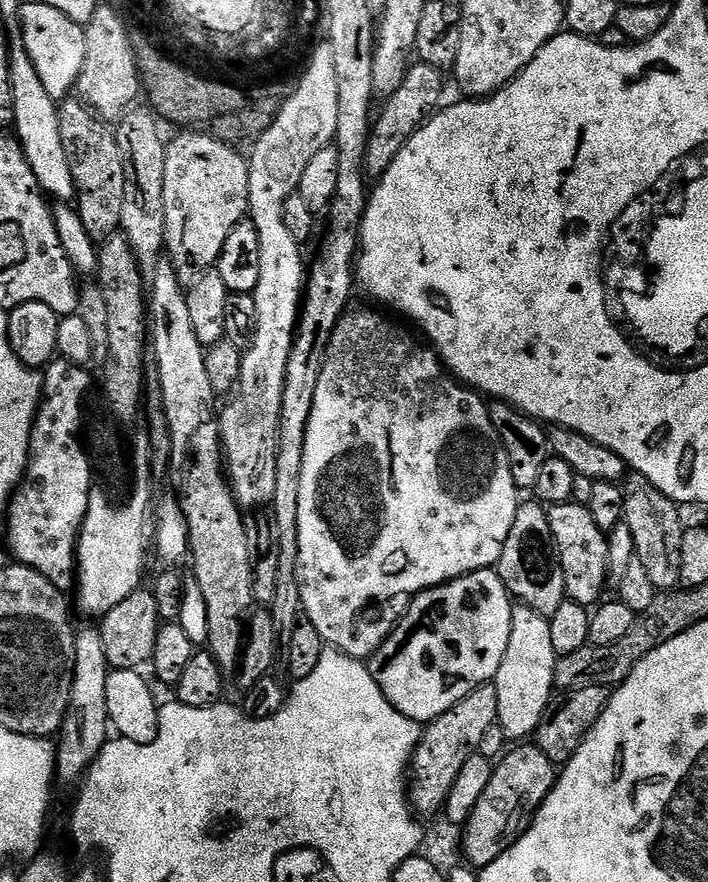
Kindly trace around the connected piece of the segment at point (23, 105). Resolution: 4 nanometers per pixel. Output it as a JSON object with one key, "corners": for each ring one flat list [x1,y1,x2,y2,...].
{"corners":[[23,39,12,40,10,70,10,86,14,86,14,134,30,162,30,170,34,170,34,178,38,178,41,190,49,197,57,196,55,199,60,202,75,201,74,174,70,174,66,146,62,146,62,130,58,130,60,110,57,101,46,94,46,86,42,86,42,78,38,78,34,62,30,62]]}

